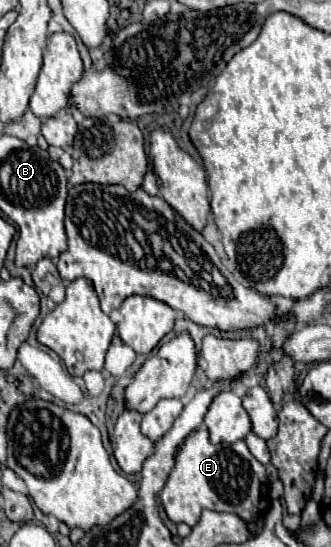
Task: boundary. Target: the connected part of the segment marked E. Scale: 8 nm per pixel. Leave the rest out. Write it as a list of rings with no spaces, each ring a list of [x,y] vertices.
[[[202,425],[190,433],[178,447],[174,467],[168,475],[164,489],[160,491],[164,511],[170,521],[186,523],[194,527],[202,509],[220,513],[234,513],[246,521],[262,517],[268,511],[268,479],[264,465],[248,451],[244,441],[232,445],[212,445],[208,429]]]

